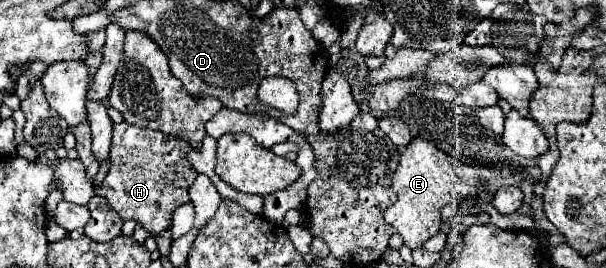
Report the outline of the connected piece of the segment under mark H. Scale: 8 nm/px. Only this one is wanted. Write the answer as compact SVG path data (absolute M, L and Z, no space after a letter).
M125 121L117 123L111 143L111 168L104 179L104 183L110 184L97 187L97 195L105 197L121 219L133 219L149 229L151 235L157 235L171 225L173 211L189 201L187 191L199 175L187 161L189 149L191 147L187 147L185 141L161 131L141 129Z

